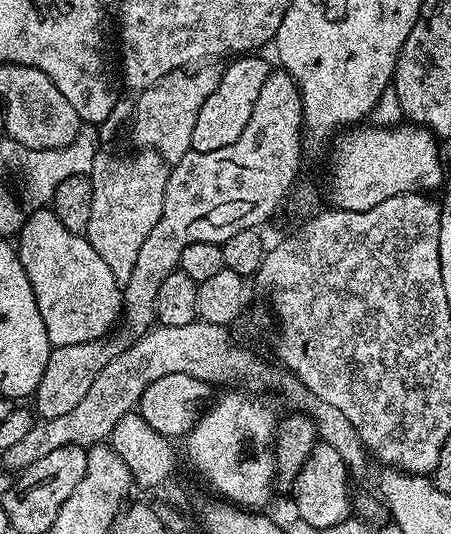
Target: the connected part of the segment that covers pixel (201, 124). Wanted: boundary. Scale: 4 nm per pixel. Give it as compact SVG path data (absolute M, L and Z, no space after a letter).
M243 54L232 60L235 61L223 68L217 90L205 98L205 106L201 106L201 114L197 114L197 123L193 125L192 152L212 152L237 142L237 138L241 138L241 130L245 130L249 122L249 114L253 114L253 105L257 102L257 94L261 94L261 86L265 86L273 71L272 65L267 65L259 54Z

